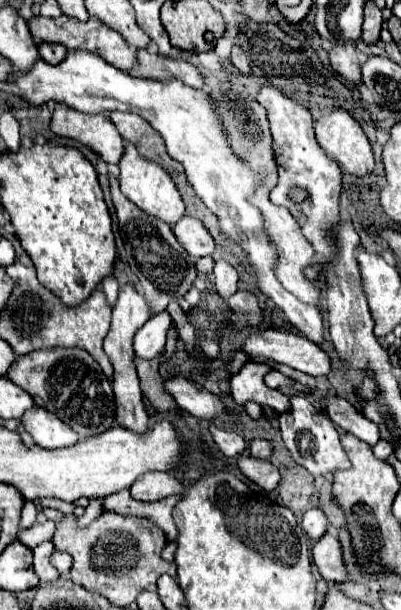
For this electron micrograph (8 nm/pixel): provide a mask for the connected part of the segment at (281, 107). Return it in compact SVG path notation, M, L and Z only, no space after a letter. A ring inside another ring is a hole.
M262 87L256 95L256 101L266 109L268 121L270 121L270 131L272 131L272 149L274 157L278 163L278 183L270 191L270 201L276 205L284 205L300 223L300 229L304 237L312 243L316 255L312 267L306 269L308 279L318 279L322 273L322 265L330 261L332 257L332 243L326 237L326 231L340 221L338 217L338 197L342 189L342 173L332 161L322 147L314 139L314 129L312 129L312 115L310 111L300 105L298 101L290 99L282 91L274 87ZM292 187L302 187L308 195L302 203L294 203L288 193Z

